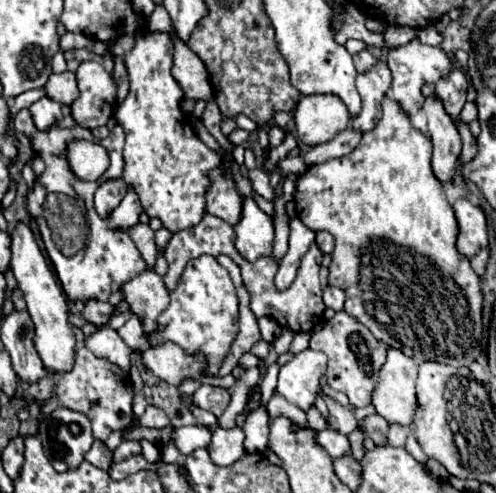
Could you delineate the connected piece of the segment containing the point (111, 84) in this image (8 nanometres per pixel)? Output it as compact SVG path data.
M88 60L76 70L80 96L70 104L72 118L82 128L98 128L108 122L116 110L116 82L102 64Z

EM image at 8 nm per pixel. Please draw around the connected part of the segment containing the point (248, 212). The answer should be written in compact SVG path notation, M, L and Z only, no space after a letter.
M252 198L244 200L242 214L238 224L234 226L236 232L236 250L246 260L256 260L264 254L272 252L274 244L274 222L268 214L264 214Z

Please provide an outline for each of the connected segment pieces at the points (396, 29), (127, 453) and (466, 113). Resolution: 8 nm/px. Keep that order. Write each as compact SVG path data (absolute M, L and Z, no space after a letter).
M388 26L388 30L384 32L386 36L386 48L398 48L408 44L412 38L416 38L416 30L408 28L408 26Z
M122 442L114 452L112 452L112 462L122 462L134 454L140 454L142 448L138 442Z
M466 102L464 108L462 108L462 112L460 112L460 116L458 116L458 122L462 122L462 124L470 124L472 120L476 120L476 116L478 116L476 104L474 104L474 102Z

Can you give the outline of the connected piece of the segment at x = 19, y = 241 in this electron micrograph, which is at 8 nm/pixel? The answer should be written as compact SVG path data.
M18 224L12 232L12 260L10 260L10 270L18 282L18 288L24 294L24 300L28 304L28 314L34 322L34 348L44 364L44 368L50 374L66 374L74 368L74 358L76 358L76 338L72 332L72 326L68 324L68 306L66 306L66 296L56 282L54 274L48 268L48 262L44 254L40 252L36 238L32 230L26 224Z

